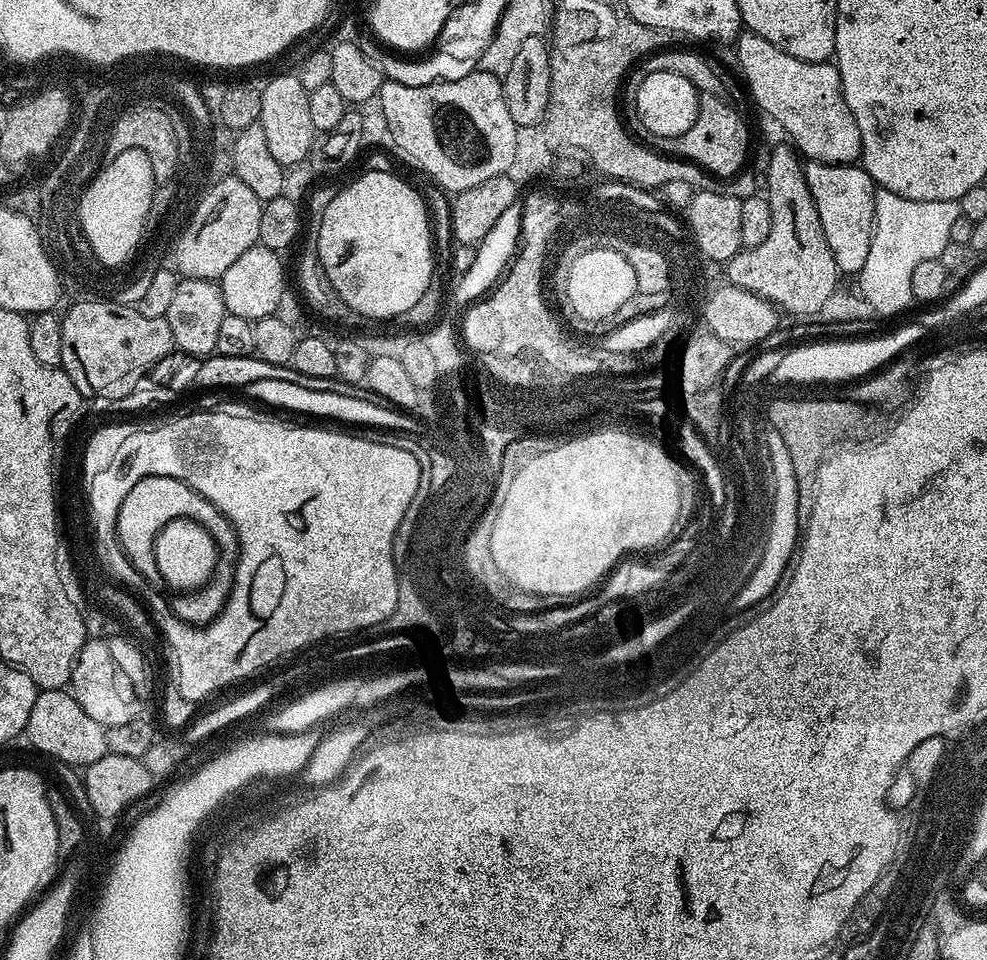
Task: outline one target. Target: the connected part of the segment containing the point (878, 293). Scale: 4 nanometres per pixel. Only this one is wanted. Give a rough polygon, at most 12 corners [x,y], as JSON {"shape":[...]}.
{"shape":[[876,193],[858,292],[877,317],[914,304],[910,281],[951,245],[955,200]]}

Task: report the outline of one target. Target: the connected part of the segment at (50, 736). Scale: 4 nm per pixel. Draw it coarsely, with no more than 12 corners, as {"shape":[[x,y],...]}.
{"shape":[[71,691],[36,693],[26,737],[64,764],[106,755],[105,725]]}

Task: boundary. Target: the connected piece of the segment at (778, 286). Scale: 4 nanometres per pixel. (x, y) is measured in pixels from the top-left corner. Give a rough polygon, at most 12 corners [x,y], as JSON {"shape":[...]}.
{"shape":[[795,147],[769,151],[770,238],[727,283],[796,318],[838,287]]}

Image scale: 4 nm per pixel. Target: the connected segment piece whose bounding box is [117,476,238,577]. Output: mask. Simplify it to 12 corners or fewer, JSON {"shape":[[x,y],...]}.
{"shape":[[166,476],[131,487],[117,518],[129,554],[153,547],[171,520],[212,536],[215,571],[235,576],[232,525],[189,484]]}

